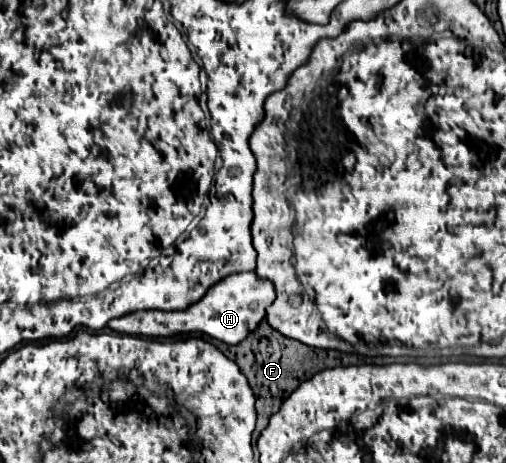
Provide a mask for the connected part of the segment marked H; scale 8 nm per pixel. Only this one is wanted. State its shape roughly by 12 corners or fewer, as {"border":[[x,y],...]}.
{"border":[[255,271],[215,283],[185,311],[135,311],[127,335],[205,333],[241,343],[275,287]]}

